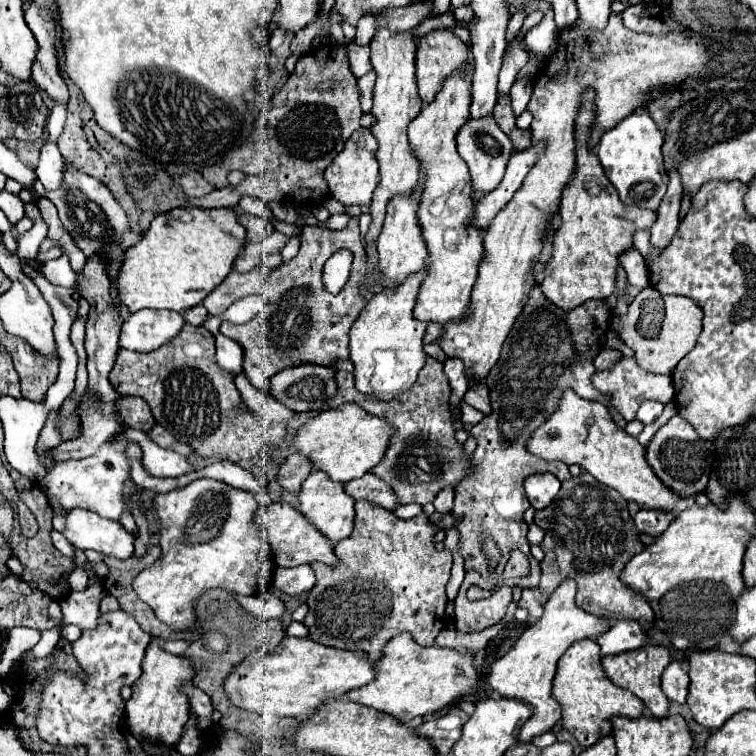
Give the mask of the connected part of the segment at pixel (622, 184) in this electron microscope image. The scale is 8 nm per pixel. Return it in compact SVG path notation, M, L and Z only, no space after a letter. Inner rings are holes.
M644 111L630 113L616 127L602 135L598 143L598 159L626 205L638 205L656 211L662 197L666 195L668 173L662 157L662 141L664 133Z

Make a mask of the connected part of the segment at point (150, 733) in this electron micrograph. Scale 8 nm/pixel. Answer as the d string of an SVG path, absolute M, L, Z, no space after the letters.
M152 637L146 649L146 657L142 663L142 677L132 685L132 697L126 701L126 725L130 733L138 739L150 739L152 743L174 747L190 717L190 701L180 687L192 685L196 671L188 657L164 651L162 649L164 641L166 639L162 637Z

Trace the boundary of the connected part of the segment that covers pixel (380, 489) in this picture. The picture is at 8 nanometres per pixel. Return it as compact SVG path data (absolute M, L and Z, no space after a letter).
M366 473L364 477L360 479L352 479L346 483L346 489L348 493L354 497L354 499L368 499L384 509L396 509L400 503L398 503L398 497L396 493L390 489L390 485L386 481L382 481L378 475L374 473Z

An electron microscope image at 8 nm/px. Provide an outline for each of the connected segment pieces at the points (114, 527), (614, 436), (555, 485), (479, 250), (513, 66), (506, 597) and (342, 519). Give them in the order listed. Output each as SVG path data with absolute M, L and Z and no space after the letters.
M72 509L68 513L64 537L82 551L94 549L116 559L134 555L134 535L130 535L122 523L108 521L82 509Z
M564 391L560 409L552 413L548 421L536 429L536 433L532 433L528 449L542 459L558 459L566 465L580 465L600 483L616 489L626 501L634 501L644 509L672 513L676 503L682 499L680 493L672 493L672 489L656 477L646 461L646 447L612 421L608 407L596 401L586 401L572 391Z
M536 473L524 481L528 501L534 509L548 507L560 491L560 481L552 473Z
M456 71L444 79L436 99L426 105L408 127L414 155L420 159L426 175L418 217L430 251L430 271L422 281L414 317L442 325L448 321L462 321L470 315L470 295L478 277L478 263L484 255L480 231L470 225L474 199L470 197L472 187L468 185L468 169L456 151L456 133L464 115L470 115L470 103L472 73Z
M514 37L512 45L506 49L504 53L504 61L502 61L502 69L500 69L500 81L498 81L498 91L500 93L508 93L512 83L518 77L518 71L528 63L528 53L522 49L518 37Z
M464 581L464 585L458 591L458 597L454 599L456 605L454 619L458 631L482 631L504 617L506 607L512 599L510 587L500 587L488 599L478 599L478 601L470 601L466 597L466 587L468 585Z
M316 469L308 475L308 479L302 483L302 489L298 493L298 501L300 501L300 511L332 541L338 543L340 539L348 537L352 533L354 527L354 499L346 493L344 483L332 481L328 477L328 473Z

